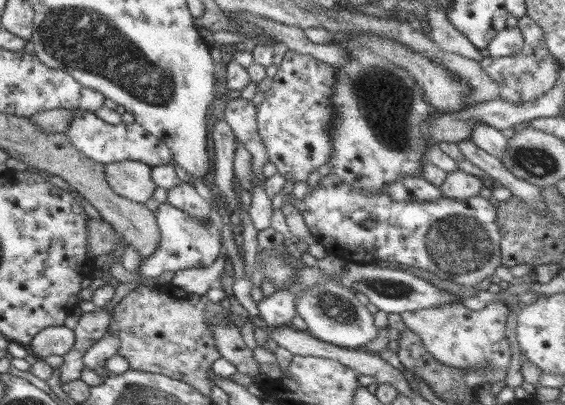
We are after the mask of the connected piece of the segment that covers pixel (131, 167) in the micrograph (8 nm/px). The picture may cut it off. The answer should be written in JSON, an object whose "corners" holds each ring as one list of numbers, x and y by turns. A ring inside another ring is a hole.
{"corners":[[140,161,113,162,104,165,105,179,117,195,144,204,156,188,151,168]]}

